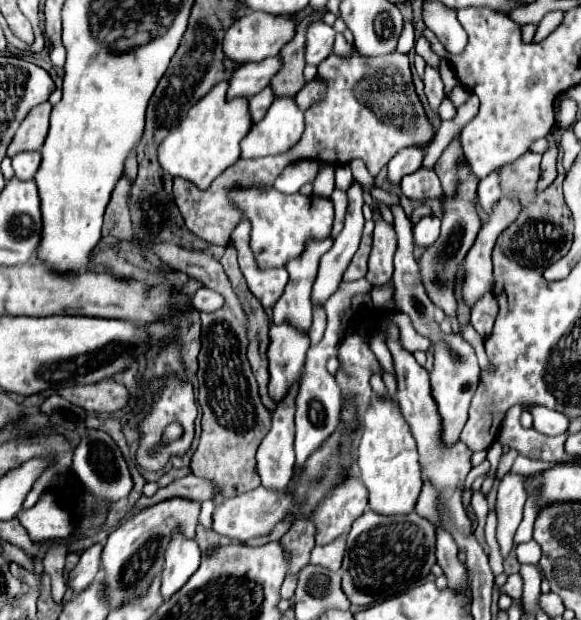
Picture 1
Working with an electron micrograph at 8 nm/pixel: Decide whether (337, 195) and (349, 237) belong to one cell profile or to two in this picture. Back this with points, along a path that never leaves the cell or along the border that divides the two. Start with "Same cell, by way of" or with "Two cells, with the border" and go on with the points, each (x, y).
Two cells, with the border (333, 240), (335, 240), (339, 236), (339, 233), (341, 233), (341, 231), (343, 230), (346, 213)

